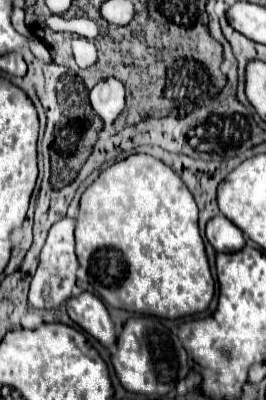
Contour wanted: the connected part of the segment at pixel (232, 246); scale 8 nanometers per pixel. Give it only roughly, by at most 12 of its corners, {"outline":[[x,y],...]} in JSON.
{"outline":[[221,214],[205,236],[217,252],[239,252],[243,232]]}

